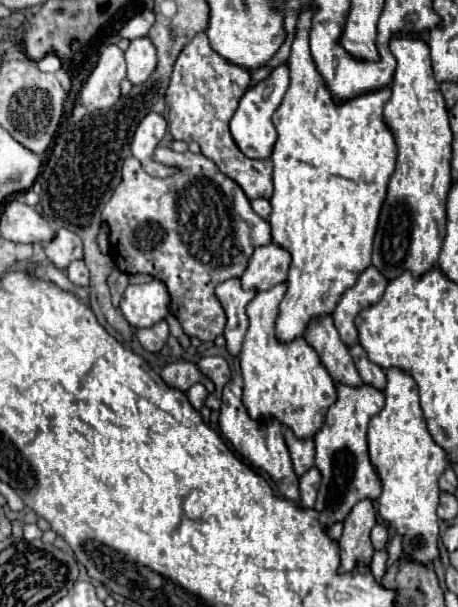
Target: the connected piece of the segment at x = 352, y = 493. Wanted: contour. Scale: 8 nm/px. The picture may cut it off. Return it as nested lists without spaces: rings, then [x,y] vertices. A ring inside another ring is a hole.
[[[337,385],[337,403],[329,407],[323,429],[313,437],[315,441],[315,467],[321,471],[321,487],[317,493],[315,511],[319,513],[319,523],[329,531],[335,523],[343,523],[349,511],[361,501],[375,501],[381,493],[381,483],[375,467],[369,461],[367,451],[367,427],[371,417],[375,417],[385,405],[385,395],[371,387],[347,387]]]

